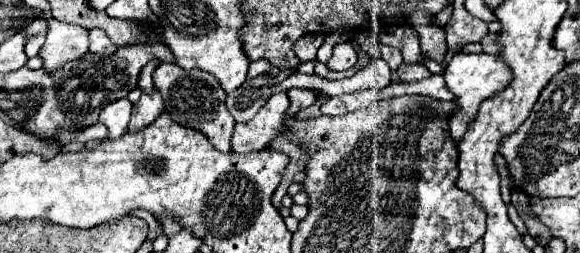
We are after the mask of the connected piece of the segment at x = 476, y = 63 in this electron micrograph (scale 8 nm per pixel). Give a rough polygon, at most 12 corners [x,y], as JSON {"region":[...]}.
{"region":[[456,53],[444,69],[458,145],[480,103],[512,73],[496,55]]}

